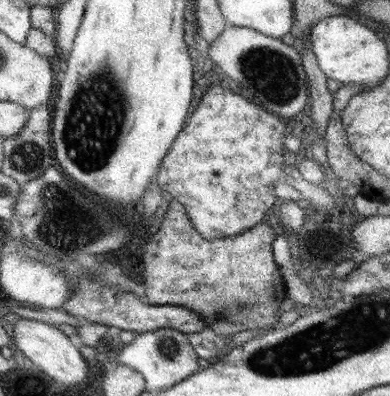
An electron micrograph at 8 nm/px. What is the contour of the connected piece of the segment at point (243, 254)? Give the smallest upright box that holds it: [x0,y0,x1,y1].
[142,201,286,339]

